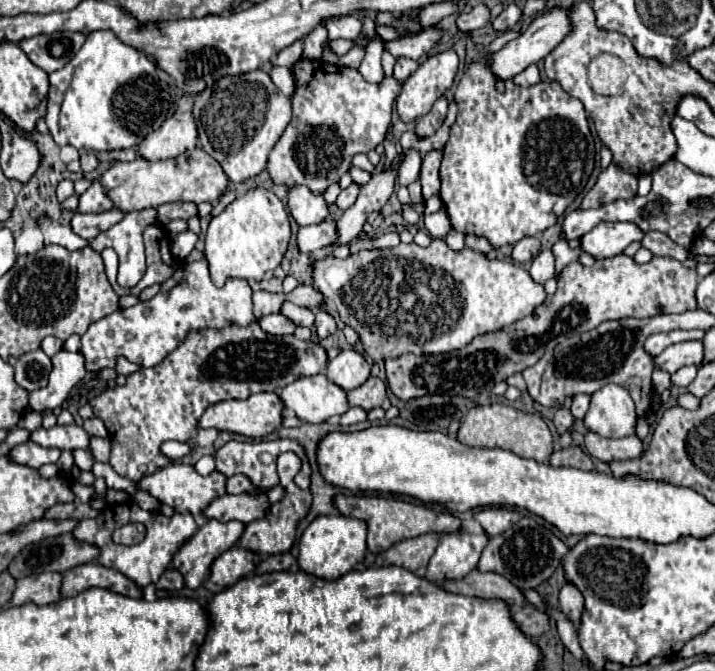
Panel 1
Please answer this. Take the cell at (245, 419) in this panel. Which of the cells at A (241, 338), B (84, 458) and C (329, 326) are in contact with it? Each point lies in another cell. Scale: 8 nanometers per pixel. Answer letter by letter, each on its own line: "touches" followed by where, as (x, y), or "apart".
A: touches (233, 398)
B: apart
C: apart

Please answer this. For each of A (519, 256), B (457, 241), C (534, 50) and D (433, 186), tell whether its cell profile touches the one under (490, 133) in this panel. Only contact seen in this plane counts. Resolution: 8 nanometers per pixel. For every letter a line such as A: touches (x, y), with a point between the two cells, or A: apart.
A: touches (525, 236)
B: touches (458, 231)
C: touches (497, 80)
D: touches (439, 172)

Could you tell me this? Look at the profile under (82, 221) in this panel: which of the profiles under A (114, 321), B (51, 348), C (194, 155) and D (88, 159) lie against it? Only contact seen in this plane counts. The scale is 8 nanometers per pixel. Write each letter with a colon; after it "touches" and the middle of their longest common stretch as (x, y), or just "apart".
A: apart
B: apart
C: touches (120, 210)
D: apart

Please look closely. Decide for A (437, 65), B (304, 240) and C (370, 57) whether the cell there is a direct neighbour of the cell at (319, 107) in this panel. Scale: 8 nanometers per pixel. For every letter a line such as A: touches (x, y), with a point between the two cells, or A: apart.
A: touches (399, 92)
B: apart
C: touches (367, 80)

